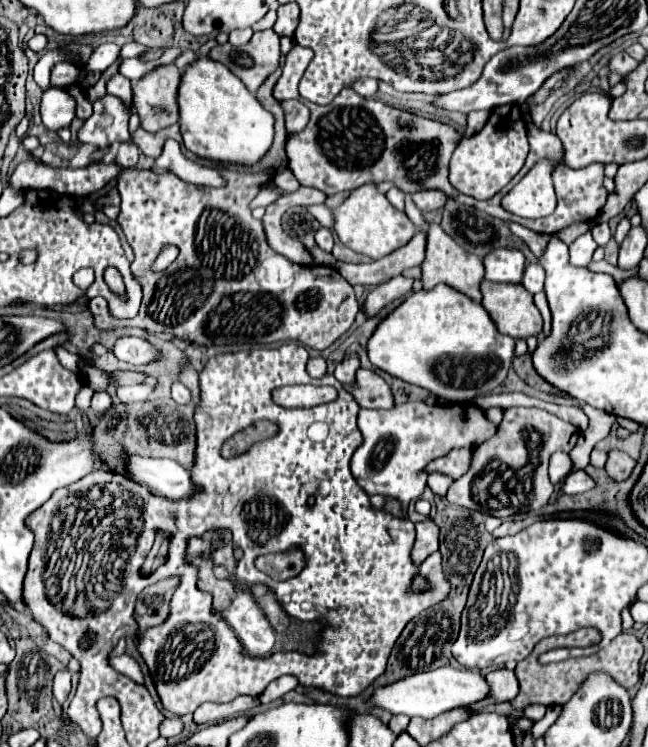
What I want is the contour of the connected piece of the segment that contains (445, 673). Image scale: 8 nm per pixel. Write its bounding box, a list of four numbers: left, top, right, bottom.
[369,668,489,718]

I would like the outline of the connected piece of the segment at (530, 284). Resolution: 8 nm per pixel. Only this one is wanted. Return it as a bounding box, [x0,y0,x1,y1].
[521,264,545,294]

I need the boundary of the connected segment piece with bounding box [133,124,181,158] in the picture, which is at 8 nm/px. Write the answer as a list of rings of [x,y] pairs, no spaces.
[[[175,124],[175,126],[169,126],[169,128],[161,130],[161,132],[155,132],[155,134],[145,132],[143,128],[139,128],[133,138],[135,138],[139,150],[141,150],[145,156],[157,158],[157,156],[161,154],[161,150],[163,150],[165,140],[167,140],[167,138],[175,138],[175,140],[179,142],[179,140],[181,140],[181,134],[179,134],[179,126]]]

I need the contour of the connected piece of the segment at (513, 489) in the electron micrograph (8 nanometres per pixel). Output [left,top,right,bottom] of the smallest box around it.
[447,408,579,516]

